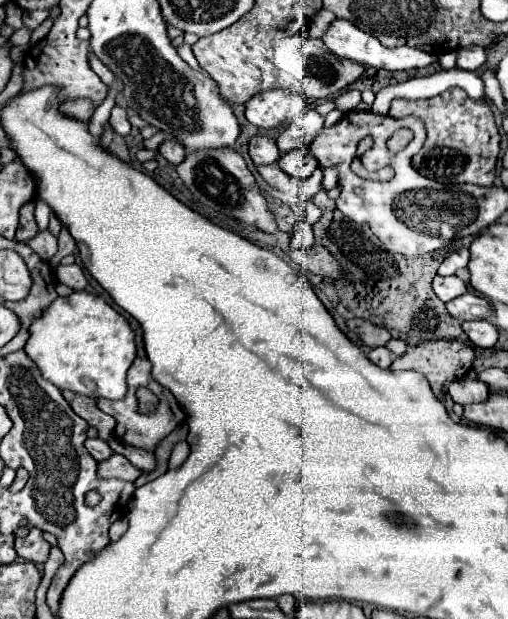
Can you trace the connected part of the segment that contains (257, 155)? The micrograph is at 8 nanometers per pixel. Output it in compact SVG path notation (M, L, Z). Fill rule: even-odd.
M255 135L249 143L249 155L253 159L255 165L271 165L279 159L279 149L277 149L277 143L269 137L259 137Z

